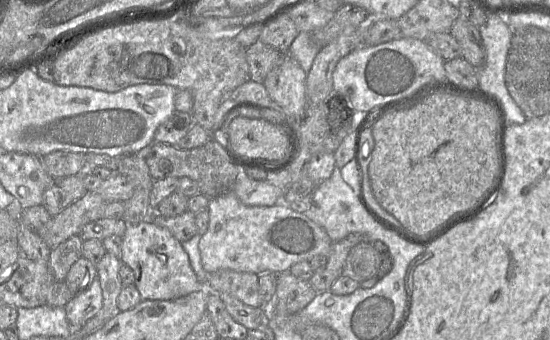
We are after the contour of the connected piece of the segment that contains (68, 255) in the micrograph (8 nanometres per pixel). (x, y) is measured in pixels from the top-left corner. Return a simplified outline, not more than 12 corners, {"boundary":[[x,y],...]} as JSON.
{"boundary":[[72,236],[51,248],[47,268],[64,281],[82,257],[83,240]]}

